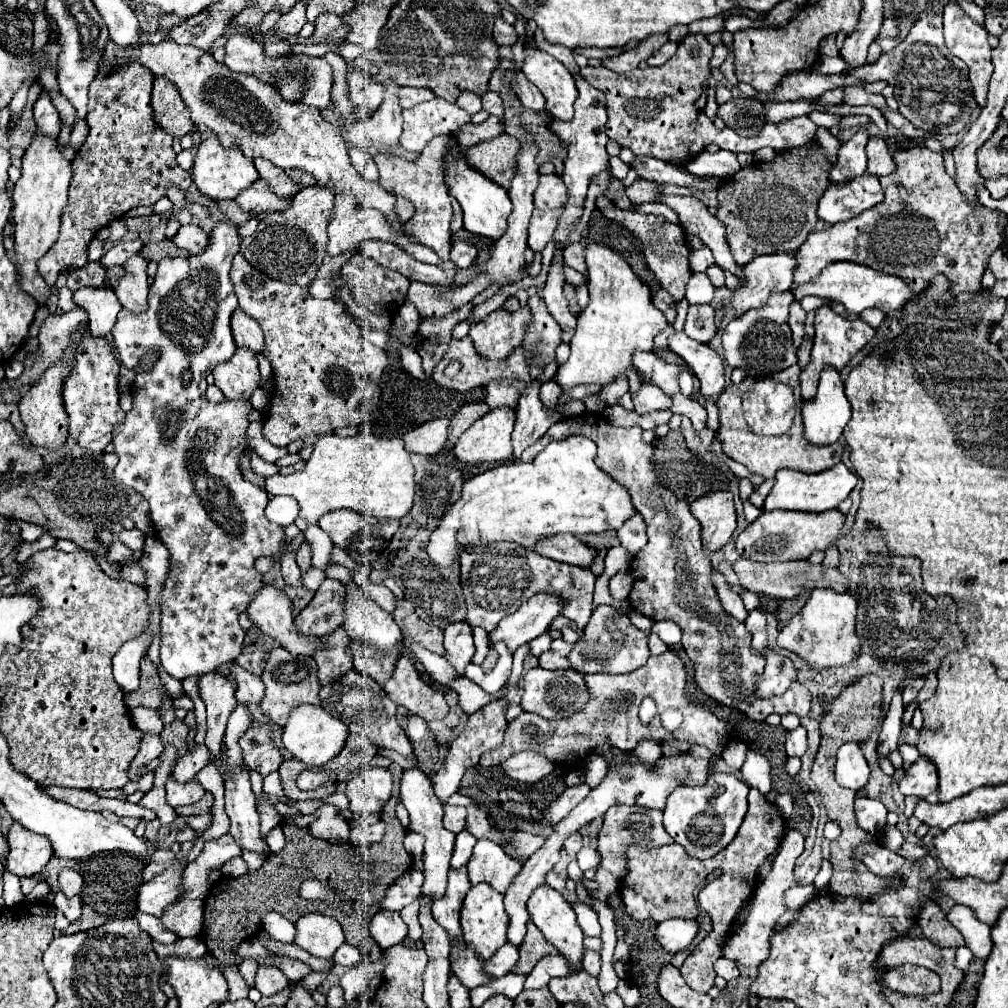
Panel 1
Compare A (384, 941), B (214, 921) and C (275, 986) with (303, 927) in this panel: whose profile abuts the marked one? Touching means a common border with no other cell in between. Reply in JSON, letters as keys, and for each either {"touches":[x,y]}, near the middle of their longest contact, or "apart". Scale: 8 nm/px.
{"A":"apart","B":{"touches":[328,916]},"C":"apart"}

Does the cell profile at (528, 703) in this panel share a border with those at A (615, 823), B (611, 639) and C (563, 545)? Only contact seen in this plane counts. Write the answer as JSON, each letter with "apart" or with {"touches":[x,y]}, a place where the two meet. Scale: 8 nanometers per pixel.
{"A":"apart","B":{"touches":[577,670]},"C":"apart"}

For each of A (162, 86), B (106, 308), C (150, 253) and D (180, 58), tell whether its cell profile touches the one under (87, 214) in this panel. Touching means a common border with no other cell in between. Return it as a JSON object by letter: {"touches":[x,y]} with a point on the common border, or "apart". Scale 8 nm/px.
{"A":{"touches":[152,112]},"B":"apart","C":"apart","D":{"touches":[128,63]}}

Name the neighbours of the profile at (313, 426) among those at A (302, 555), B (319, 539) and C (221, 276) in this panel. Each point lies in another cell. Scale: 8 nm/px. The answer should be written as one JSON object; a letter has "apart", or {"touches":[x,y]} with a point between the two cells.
{"A":"apart","B":"apart","C":{"touches":[231,280]}}

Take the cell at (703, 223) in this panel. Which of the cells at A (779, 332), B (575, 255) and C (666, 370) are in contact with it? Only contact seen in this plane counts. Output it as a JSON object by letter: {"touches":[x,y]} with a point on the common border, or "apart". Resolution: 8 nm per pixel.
{"A":"apart","B":"apart","C":"apart"}

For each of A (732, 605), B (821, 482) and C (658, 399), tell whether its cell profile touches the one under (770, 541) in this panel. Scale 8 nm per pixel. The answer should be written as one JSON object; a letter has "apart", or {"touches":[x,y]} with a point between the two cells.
{"A":"apart","B":{"touches":[801,510]},"C":"apart"}

